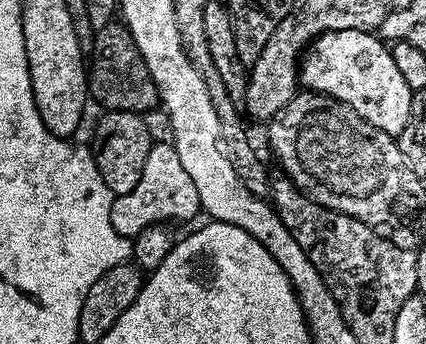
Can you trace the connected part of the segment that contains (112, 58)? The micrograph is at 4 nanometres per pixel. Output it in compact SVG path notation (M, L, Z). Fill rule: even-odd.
M113 21L94 32L92 50L86 63L88 72L88 94L101 103L104 111L135 111L148 113L152 106L160 103L160 94L146 69L142 53L134 45L134 37L123 22Z

